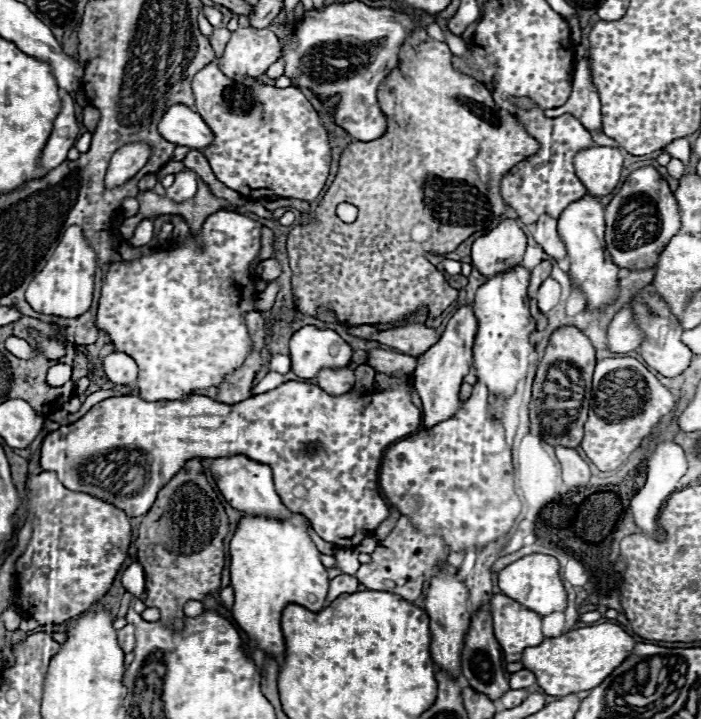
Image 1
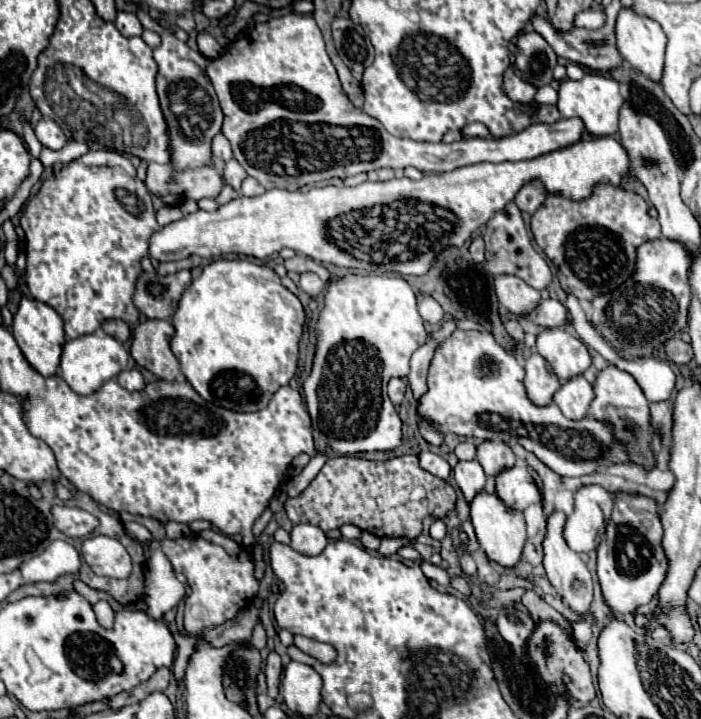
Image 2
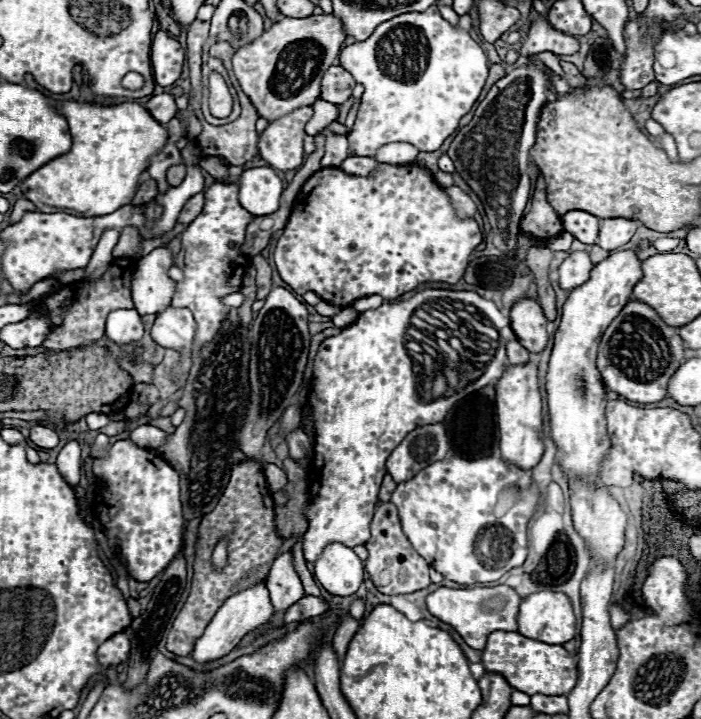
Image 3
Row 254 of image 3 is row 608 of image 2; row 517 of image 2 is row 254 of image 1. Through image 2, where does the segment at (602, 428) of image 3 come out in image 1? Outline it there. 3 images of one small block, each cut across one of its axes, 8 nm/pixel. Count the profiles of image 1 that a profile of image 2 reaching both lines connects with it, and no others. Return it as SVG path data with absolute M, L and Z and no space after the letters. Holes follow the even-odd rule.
M652 166L630 172L620 190L606 206L606 248L620 268L642 270L658 262L662 248L678 234L680 214L668 182Z

